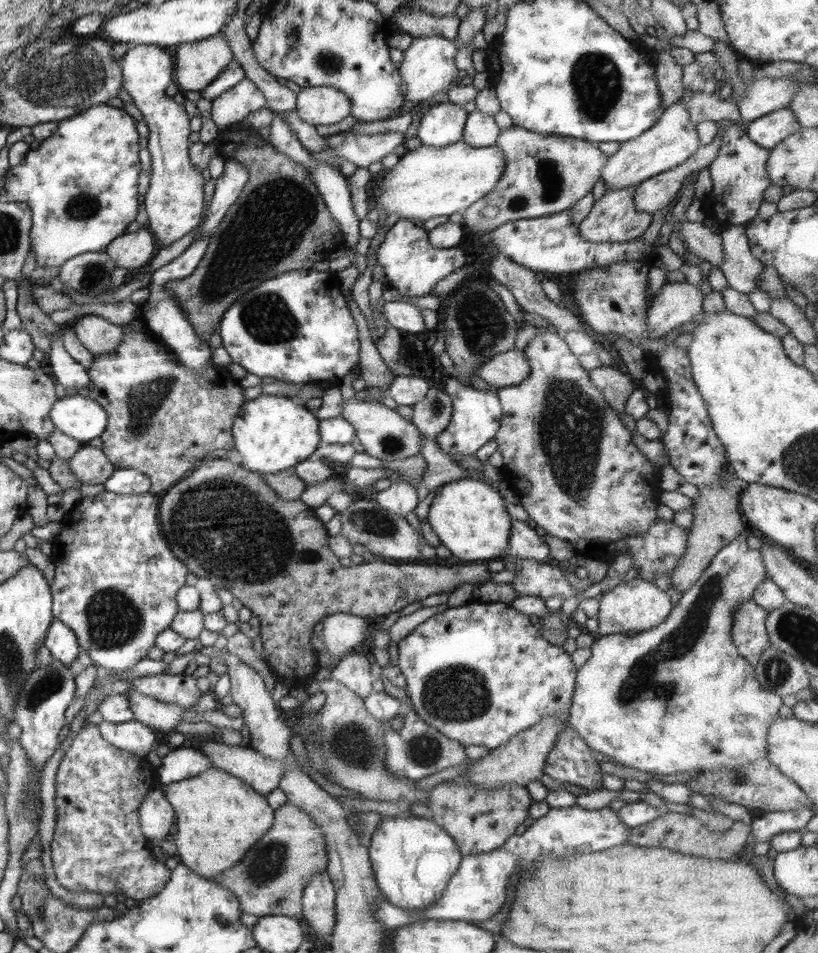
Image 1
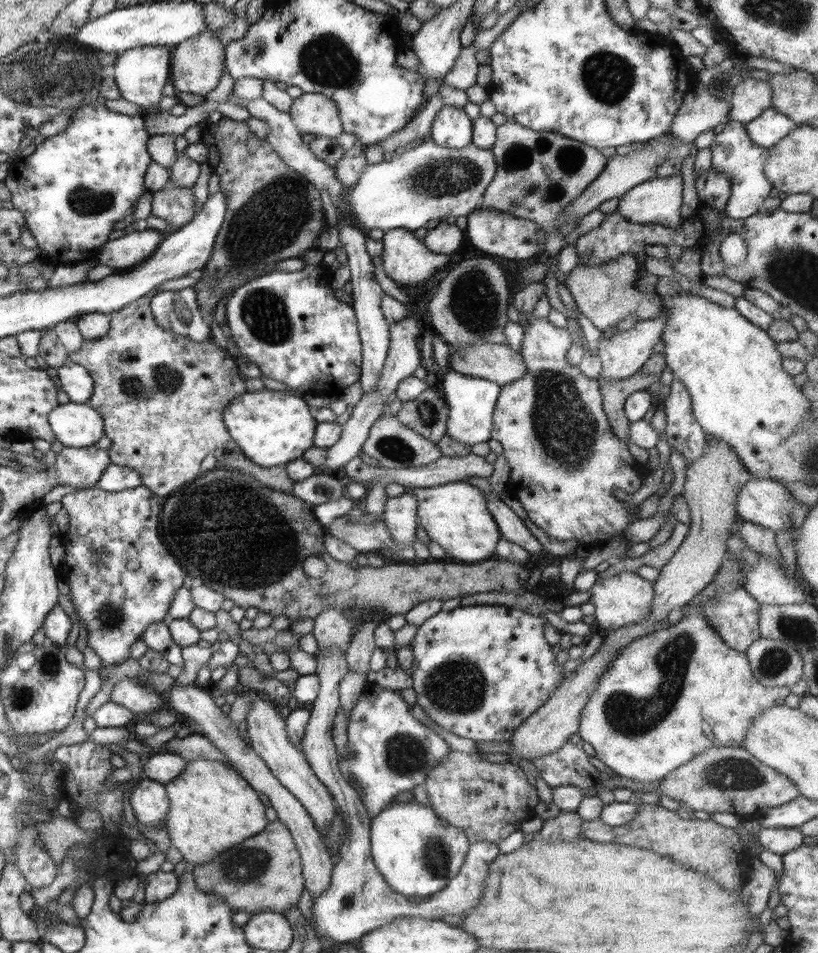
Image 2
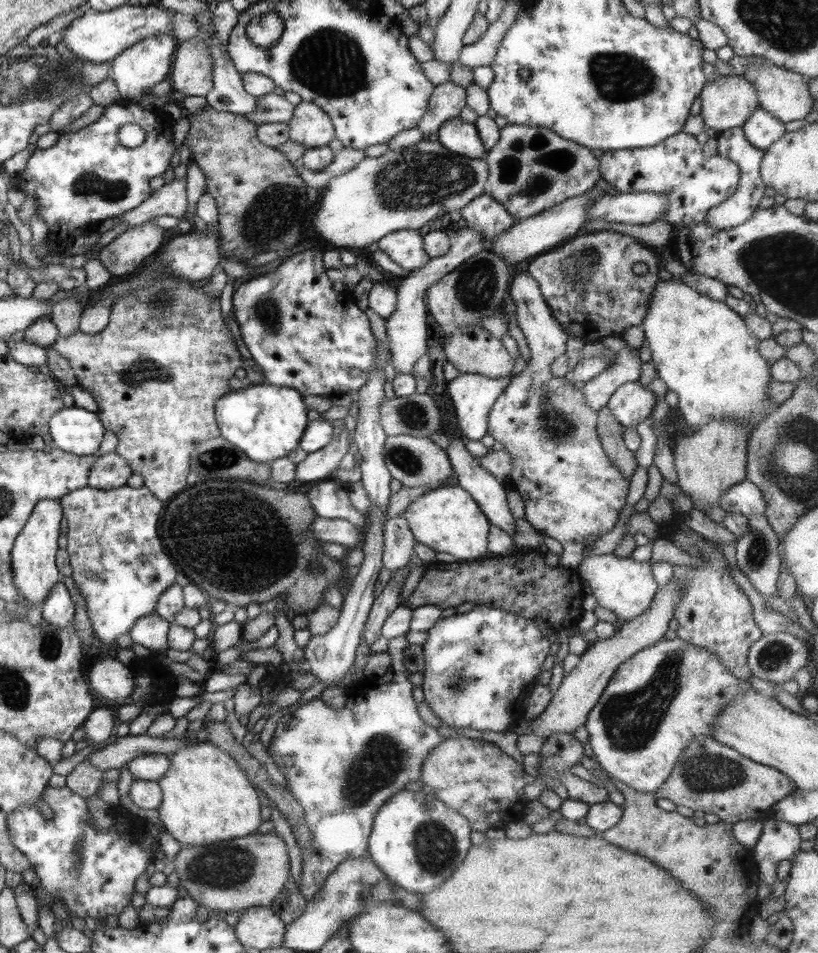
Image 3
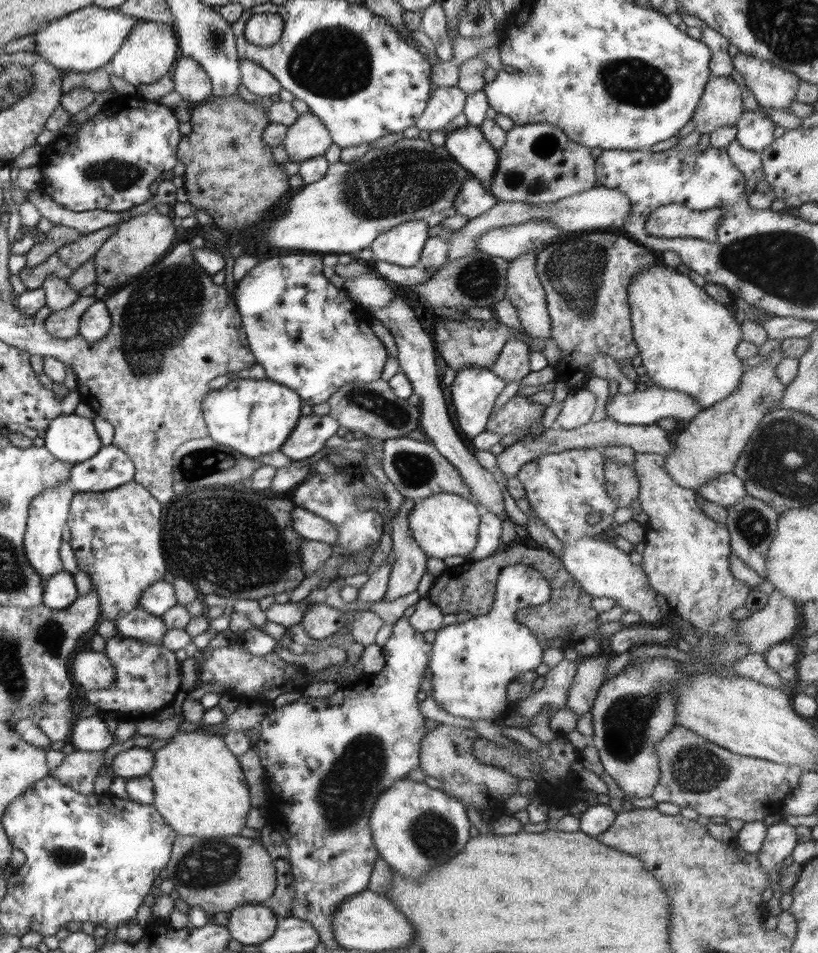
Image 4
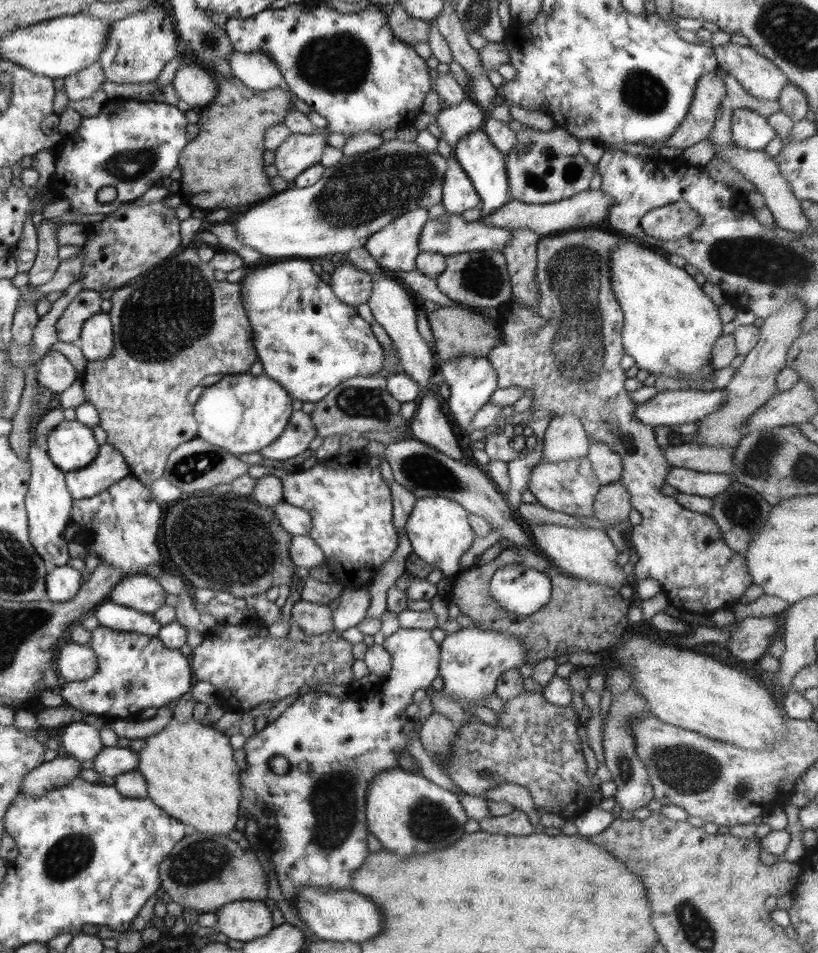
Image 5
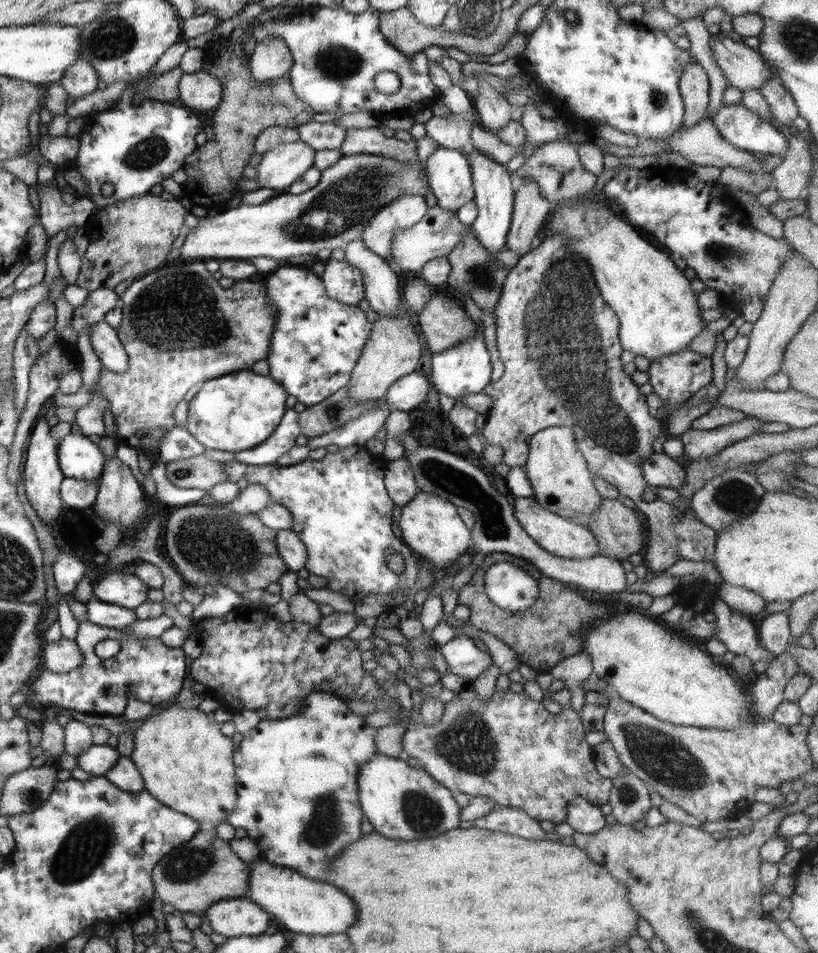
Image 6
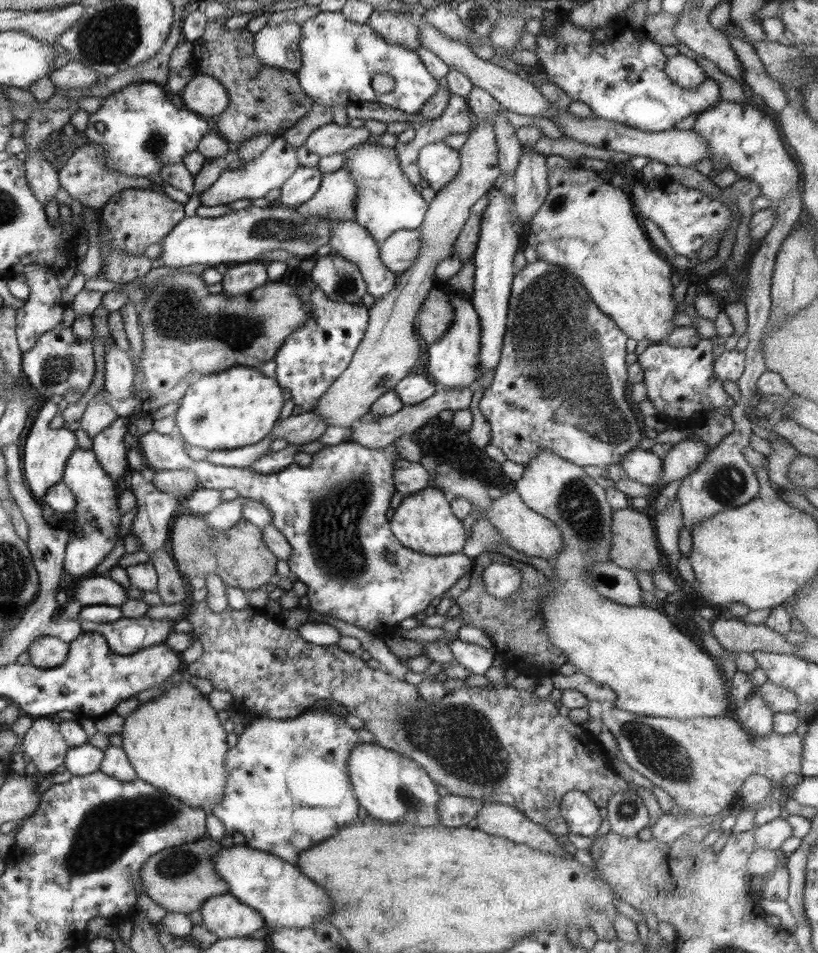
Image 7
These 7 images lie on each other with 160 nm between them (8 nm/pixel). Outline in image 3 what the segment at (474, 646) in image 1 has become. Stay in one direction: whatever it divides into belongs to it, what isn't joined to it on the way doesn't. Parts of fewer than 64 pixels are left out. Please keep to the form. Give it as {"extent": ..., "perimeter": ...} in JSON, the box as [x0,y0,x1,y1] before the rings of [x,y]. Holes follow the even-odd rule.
{"extent":[421,606,555,732],"perimeter":[[[478,606],[473,610],[470,610],[467,614],[458,614],[450,616],[450,618],[440,618],[434,626],[430,627],[428,632],[428,638],[424,644],[421,645],[424,654],[425,667],[422,673],[423,684],[421,684],[424,693],[424,702],[432,709],[432,713],[442,721],[442,725],[446,725],[450,728],[474,728],[480,730],[480,732],[486,732],[486,730],[492,730],[492,732],[504,732],[508,731],[512,723],[520,723],[524,716],[523,702],[531,691],[535,688],[538,683],[538,677],[541,673],[540,667],[546,660],[547,656],[550,655],[549,647],[551,646],[547,632],[554,632],[555,628],[550,627],[549,629],[543,628],[543,626],[535,620],[530,618],[524,618],[524,616],[518,616],[512,612],[501,610],[497,607],[492,606]]]}

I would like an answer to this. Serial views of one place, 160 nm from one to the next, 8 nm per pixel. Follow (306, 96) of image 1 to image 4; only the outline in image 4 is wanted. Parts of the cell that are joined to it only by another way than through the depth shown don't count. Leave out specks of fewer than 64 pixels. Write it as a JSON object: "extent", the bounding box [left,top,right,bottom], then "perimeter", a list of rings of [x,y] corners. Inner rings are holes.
{"extent":[283,111,332,164],"perimeter":[[[311,111],[298,116],[294,125],[289,127],[283,143],[288,162],[296,164],[323,156],[332,144],[330,132]]]}

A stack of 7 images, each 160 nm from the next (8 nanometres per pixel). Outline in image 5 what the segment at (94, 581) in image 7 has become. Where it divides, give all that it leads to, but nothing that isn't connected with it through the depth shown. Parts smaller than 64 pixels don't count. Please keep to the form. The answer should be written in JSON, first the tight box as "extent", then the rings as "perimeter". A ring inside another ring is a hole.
{"extent":[108,575,166,615],"perimeter":[[[125,575],[109,594],[108,601],[145,614],[154,615],[165,606],[166,594],[157,578],[150,575]]]}

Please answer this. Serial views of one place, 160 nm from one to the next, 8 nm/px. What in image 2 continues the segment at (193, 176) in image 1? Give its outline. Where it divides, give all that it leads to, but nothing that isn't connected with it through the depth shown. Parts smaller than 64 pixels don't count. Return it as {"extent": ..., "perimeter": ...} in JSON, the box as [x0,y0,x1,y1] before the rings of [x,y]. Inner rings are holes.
{"extent":[113,46,195,230],"perimeter":[[[141,46],[132,50],[126,50],[126,52],[120,53],[117,55],[115,63],[113,64],[114,67],[114,80],[117,84],[118,89],[121,93],[121,98],[139,106],[140,108],[144,109],[147,113],[148,109],[156,109],[160,104],[160,101],[163,97],[164,86],[168,84],[168,80],[170,80],[170,48],[168,46]],[[169,180],[163,188],[153,193],[151,207],[154,216],[163,218],[170,225],[167,230],[183,228],[195,217],[194,191]]]}

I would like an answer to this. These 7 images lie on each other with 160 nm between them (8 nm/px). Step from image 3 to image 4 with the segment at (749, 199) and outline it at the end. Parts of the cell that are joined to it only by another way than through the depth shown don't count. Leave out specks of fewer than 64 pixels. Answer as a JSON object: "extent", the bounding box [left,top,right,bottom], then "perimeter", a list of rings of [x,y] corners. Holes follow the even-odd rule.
{"extent":[644,140,765,242],"perimeter":[[[736,140],[730,143],[725,149],[726,154],[734,162],[736,168],[744,174],[746,180],[745,194],[749,197],[755,191],[758,183],[761,180],[765,180],[761,155],[757,151],[744,148]],[[672,203],[653,210],[644,228],[656,238],[690,237],[715,242],[722,217],[721,208],[698,210]]]}

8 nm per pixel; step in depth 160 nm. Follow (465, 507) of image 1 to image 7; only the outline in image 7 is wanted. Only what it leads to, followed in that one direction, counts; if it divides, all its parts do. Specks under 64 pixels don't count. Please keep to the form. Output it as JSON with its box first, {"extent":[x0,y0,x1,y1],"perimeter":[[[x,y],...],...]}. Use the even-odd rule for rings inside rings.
{"extent":[390,487,467,555],"perimeter":[[[436,487],[410,494],[402,499],[390,521],[394,536],[410,551],[427,555],[447,555],[463,552],[467,535],[462,521],[452,512],[451,504],[445,494]]]}

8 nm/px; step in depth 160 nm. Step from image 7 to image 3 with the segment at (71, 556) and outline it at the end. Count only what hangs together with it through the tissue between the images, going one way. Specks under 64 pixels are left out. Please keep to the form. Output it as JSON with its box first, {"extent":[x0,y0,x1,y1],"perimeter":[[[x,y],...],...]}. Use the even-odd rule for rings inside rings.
{"extent":[42,405,104,628],"perimeter":[[[72,405],[59,410],[49,420],[49,433],[53,440],[52,447],[70,451],[70,454],[90,456],[98,450],[98,446],[102,442],[102,436],[104,436],[102,423],[97,412],[82,407]],[[63,582],[54,586],[48,600],[42,603],[44,605],[42,606],[43,620],[60,628],[70,625],[74,618],[74,610],[76,610],[74,602],[70,598],[71,595]]]}

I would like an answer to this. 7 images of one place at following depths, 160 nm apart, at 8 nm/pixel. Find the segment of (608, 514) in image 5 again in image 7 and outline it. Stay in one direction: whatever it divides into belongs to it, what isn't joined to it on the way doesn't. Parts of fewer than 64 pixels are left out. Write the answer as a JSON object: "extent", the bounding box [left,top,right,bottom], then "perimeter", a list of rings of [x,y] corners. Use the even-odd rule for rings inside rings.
{"extent":[609,505,662,576],"perimeter":[[[630,505],[623,509],[614,509],[611,514],[610,530],[612,546],[609,550],[609,557],[612,561],[634,574],[644,571],[652,576],[657,571],[661,564],[662,552],[658,548],[659,542],[654,533],[655,527],[652,526],[652,520],[646,514]]]}

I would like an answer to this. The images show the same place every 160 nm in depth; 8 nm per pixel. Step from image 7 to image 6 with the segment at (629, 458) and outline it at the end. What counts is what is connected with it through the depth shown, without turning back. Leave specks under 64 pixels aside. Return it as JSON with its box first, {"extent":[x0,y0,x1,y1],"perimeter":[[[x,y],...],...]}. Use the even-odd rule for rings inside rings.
{"extent":[642,453,687,488],"perimeter":[[[654,453],[642,465],[642,474],[650,486],[662,488],[678,488],[687,486],[685,467],[678,459],[666,453]]]}

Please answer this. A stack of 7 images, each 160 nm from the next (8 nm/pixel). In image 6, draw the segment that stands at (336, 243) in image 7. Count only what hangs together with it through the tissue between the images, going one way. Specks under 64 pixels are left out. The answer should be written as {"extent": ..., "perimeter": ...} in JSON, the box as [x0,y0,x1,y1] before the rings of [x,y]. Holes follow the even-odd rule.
{"extent":[344,240,403,316],"perimeter":[[[362,240],[352,241],[344,248],[344,258],[363,276],[365,298],[379,316],[397,316],[403,312],[400,278],[388,261],[368,250]]]}

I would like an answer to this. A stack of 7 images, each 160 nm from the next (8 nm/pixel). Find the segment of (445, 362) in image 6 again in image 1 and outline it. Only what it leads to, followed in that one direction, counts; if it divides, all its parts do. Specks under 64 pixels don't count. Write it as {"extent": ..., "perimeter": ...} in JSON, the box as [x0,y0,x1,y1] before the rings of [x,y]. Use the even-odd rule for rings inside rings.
{"extent":[436,378,503,456],"perimeter":[[[448,378],[444,389],[452,399],[453,411],[448,426],[438,434],[436,444],[443,454],[452,456],[470,456],[476,454],[487,442],[494,439],[503,415],[496,389],[478,390],[472,385],[464,385],[456,379]]]}

